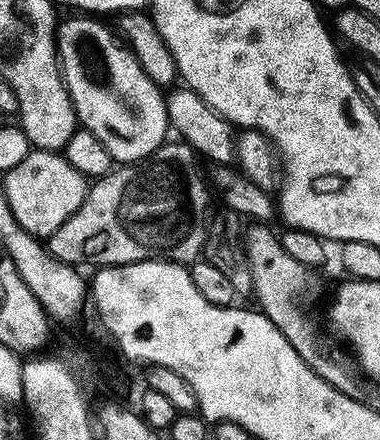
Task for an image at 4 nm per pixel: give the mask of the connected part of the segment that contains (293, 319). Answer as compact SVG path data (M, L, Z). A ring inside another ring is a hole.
M268 226L253 227L252 233L247 233L246 247L248 250L248 265L252 271L252 292L258 303L259 311L286 334L291 346L299 354L299 357L310 366L312 372L318 374L328 385L334 386L346 397L352 400L360 400L362 388L353 372L340 360L326 354L318 337L314 336L312 320L304 309L304 303L312 292L313 269L307 268L290 256L283 249L281 237L272 233Z

